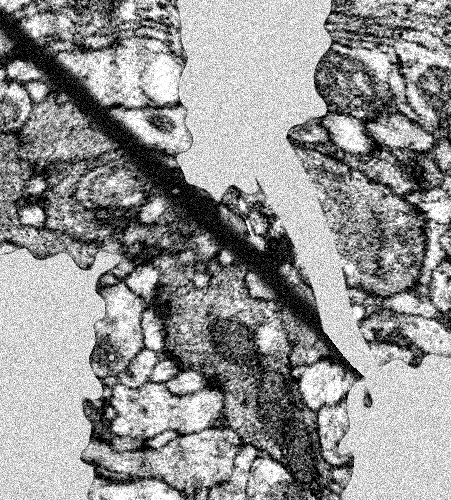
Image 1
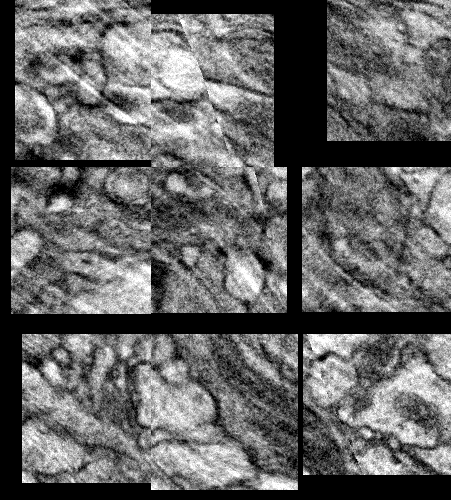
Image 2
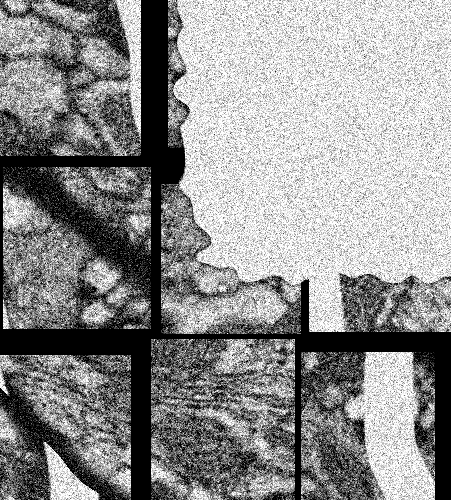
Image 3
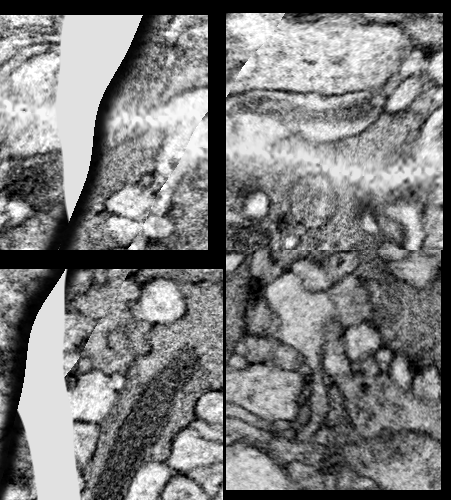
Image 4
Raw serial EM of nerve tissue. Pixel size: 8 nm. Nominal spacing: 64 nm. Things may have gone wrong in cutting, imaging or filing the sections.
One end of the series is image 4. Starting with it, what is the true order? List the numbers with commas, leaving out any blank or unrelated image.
4, 2, 1, 3

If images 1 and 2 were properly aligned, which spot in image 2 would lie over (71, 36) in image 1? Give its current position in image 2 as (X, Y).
(124, 9)

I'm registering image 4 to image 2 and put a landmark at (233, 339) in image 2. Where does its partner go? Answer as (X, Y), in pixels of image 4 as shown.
(180, 347)

